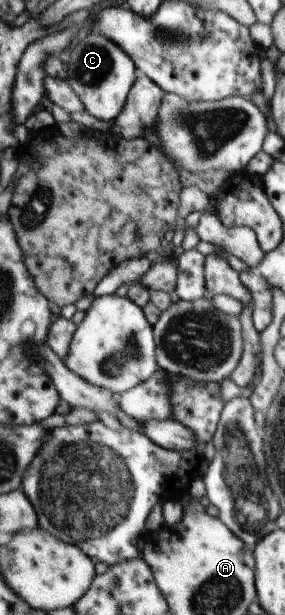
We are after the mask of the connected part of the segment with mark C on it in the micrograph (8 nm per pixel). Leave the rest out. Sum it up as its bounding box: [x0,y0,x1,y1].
[66,34,139,121]

